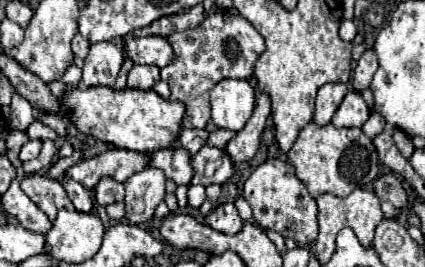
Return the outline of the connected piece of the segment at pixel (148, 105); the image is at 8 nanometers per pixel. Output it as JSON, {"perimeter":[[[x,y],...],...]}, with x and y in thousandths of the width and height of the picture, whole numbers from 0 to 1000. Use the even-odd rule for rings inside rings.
{"perimeter":[[[207,326],[207,333],[165,333],[146,371],[146,401],[165,416],[165,453],[184,491],[216,506],[245,536],[273,543],[282,558],[306,558],[325,573],[362,573],[376,558],[405,551],[424,506],[433,386],[381,371],[367,341],[292,333],[268,341],[259,326]]]}

